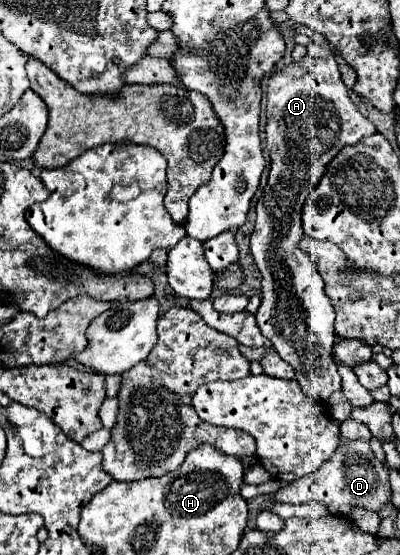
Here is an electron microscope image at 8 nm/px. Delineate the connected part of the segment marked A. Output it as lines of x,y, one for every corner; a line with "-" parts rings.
310,43
302,61
270,77
266,107
266,147
270,151
270,177
264,197
256,203
256,229
250,249
262,273
262,303
256,323
276,353
296,371
296,381
308,397
326,403
340,389
340,375
332,361
334,309
324,293
324,279
310,257
296,245
304,237
302,207
314,191
326,165
346,145
372,135
372,123
358,111
342,83
334,47

